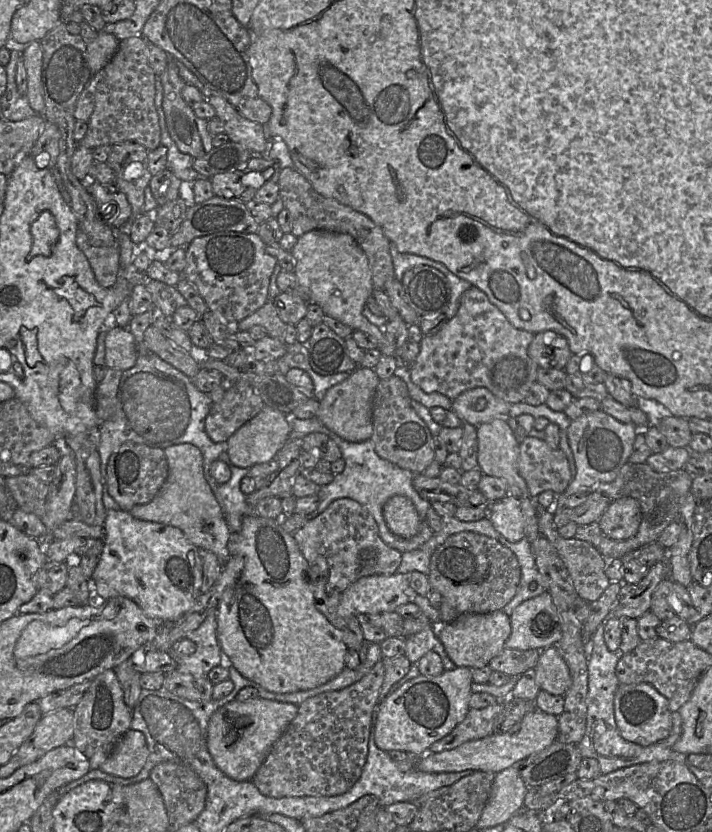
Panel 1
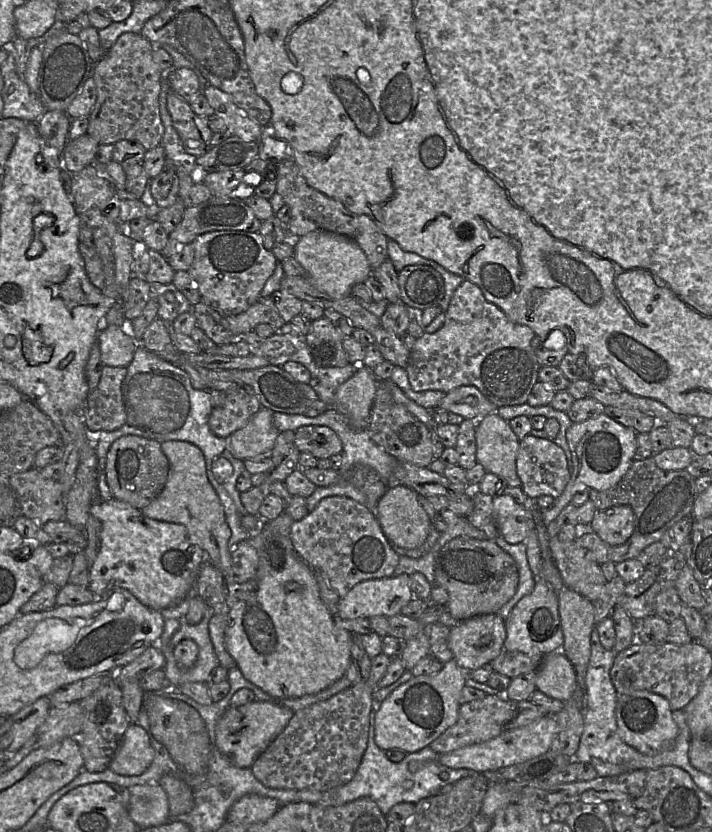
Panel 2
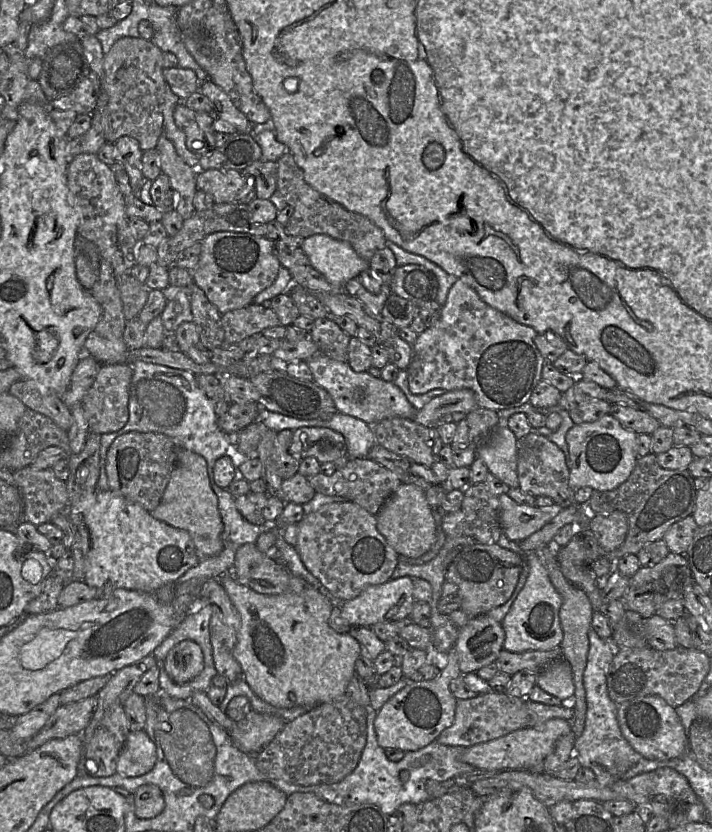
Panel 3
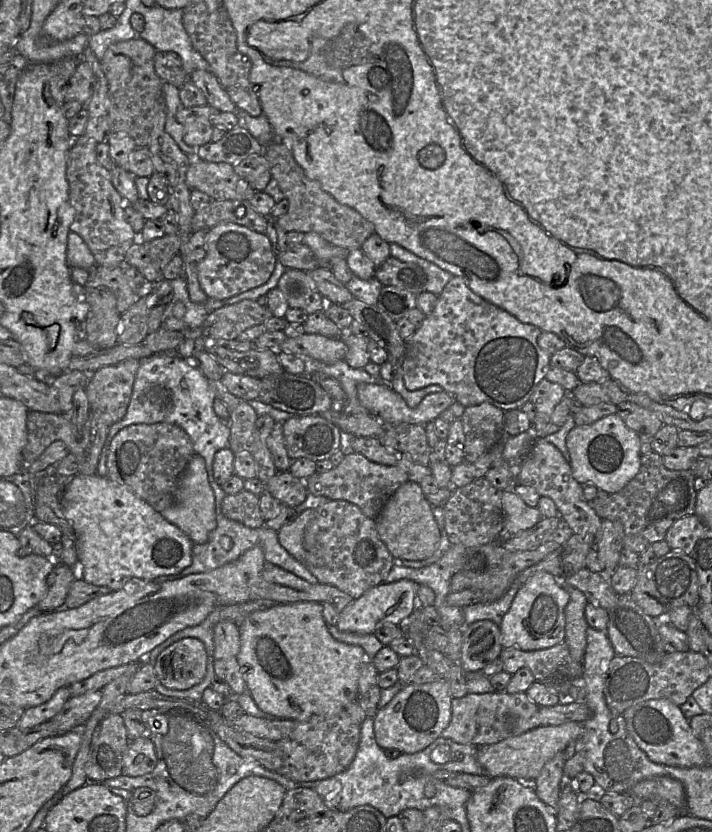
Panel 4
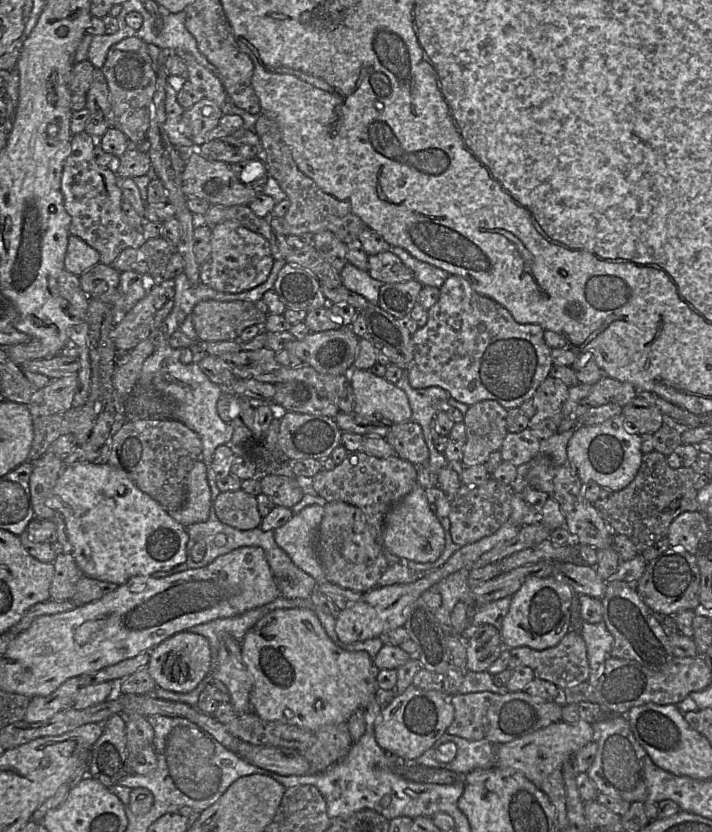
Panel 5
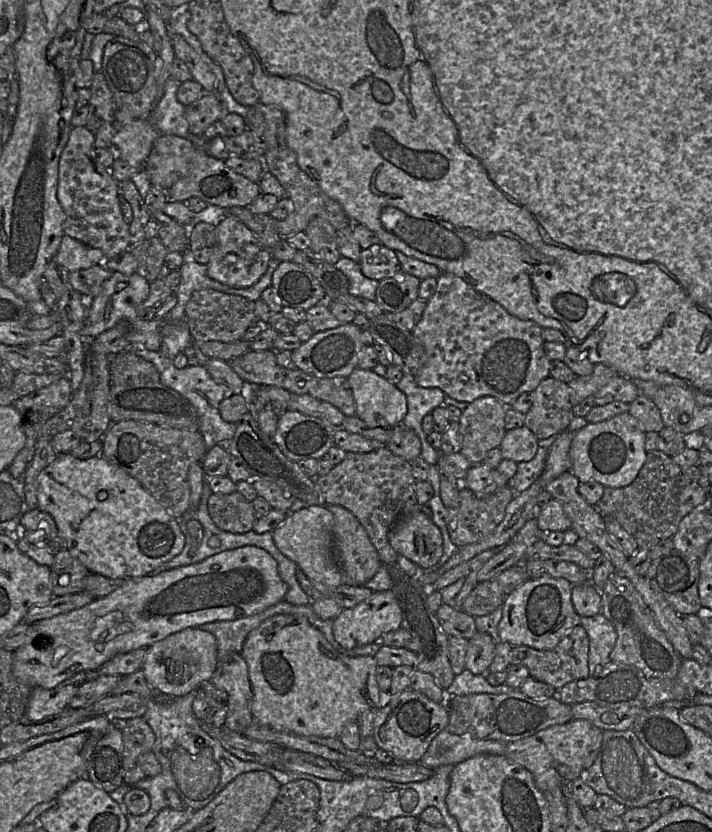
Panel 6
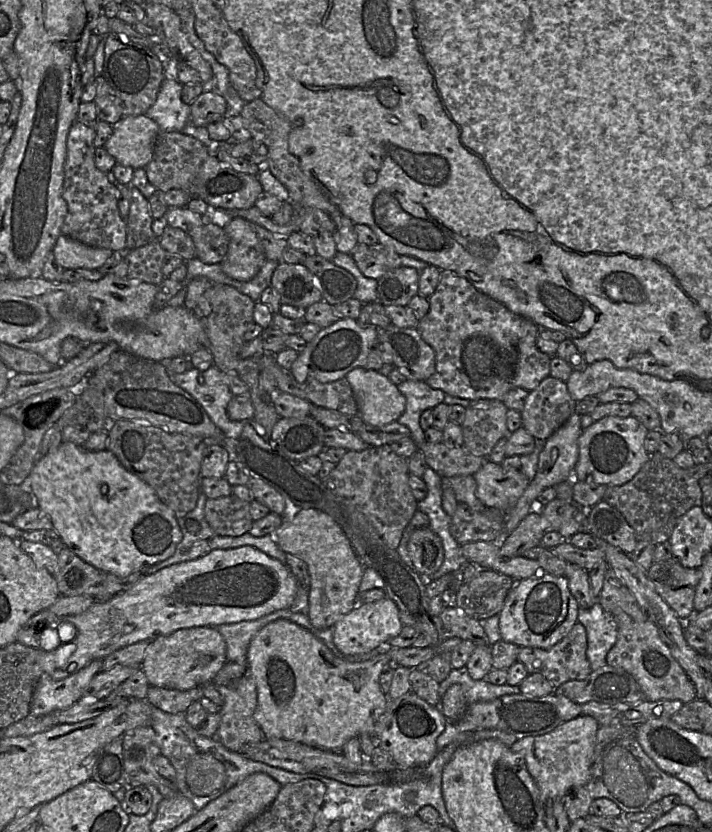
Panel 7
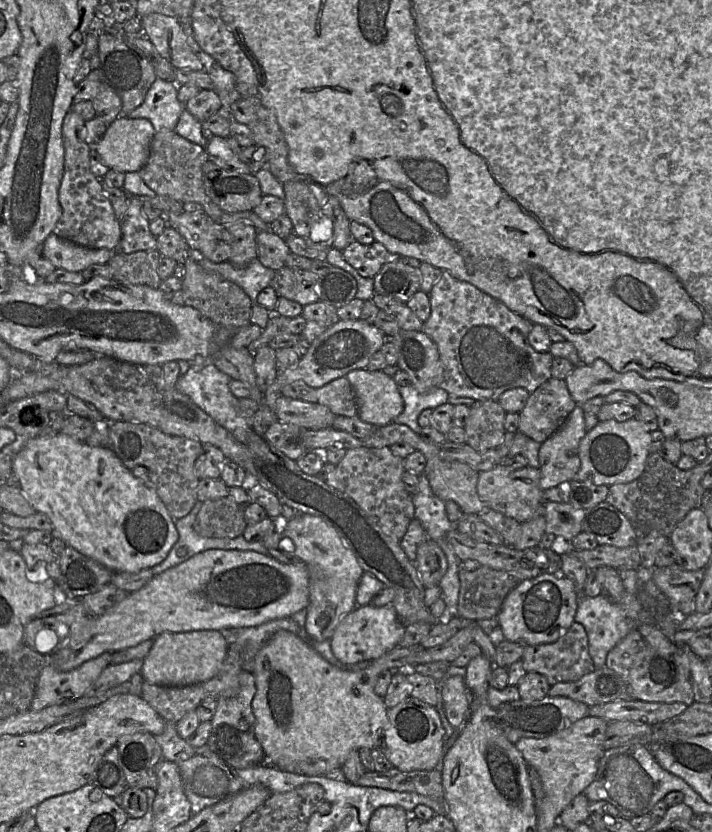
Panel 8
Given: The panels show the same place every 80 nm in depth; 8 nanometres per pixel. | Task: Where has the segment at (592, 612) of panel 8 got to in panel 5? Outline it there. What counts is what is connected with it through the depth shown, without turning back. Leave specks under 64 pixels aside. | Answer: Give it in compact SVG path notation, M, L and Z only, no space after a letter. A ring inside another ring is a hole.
M584 621L581 626L581 635L586 643L589 663L587 682L592 687L596 687L604 673L606 661L612 657L614 638L604 621L599 623Z

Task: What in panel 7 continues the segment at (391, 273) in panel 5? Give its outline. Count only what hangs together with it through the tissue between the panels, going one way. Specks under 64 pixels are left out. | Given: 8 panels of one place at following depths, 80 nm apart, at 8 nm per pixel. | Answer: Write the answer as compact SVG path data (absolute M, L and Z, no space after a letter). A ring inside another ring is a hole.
M378 242L374 245L357 243L357 245L355 246L354 250L350 255L352 256L357 267L364 276L376 280L382 277L387 271L402 266L400 255L398 255L392 249Z

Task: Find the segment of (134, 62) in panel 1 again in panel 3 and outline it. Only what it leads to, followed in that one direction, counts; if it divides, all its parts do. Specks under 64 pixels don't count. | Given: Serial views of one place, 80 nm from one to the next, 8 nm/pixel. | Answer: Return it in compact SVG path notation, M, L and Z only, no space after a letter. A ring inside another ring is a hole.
M141 37L118 39L103 57L104 77L97 98L104 137L114 143L122 136L135 138L142 151L156 147L159 137L164 134L163 102L166 81L163 76L162 51L151 41Z

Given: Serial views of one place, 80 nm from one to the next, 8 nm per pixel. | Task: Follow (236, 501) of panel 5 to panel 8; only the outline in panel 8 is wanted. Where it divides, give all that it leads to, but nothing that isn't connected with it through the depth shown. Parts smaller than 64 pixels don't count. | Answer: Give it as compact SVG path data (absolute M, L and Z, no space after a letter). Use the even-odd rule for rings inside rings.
M231 496L207 500L196 516L193 529L202 537L236 538L248 526L244 509Z

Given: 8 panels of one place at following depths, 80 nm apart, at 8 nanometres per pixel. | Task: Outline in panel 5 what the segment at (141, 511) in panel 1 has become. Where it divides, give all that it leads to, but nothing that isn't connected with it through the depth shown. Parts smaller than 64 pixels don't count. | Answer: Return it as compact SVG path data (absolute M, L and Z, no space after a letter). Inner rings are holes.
M198 460L187 477L187 499L178 510L168 512L185 528L196 523L206 522L211 507L211 490L207 479L207 467Z

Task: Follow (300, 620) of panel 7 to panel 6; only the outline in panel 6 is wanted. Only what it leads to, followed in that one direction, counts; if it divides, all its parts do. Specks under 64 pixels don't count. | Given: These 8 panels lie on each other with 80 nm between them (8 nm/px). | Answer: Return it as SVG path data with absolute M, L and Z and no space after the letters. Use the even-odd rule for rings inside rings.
M283 600L265 610L247 617L227 621L214 621L198 626L199 629L212 633L217 641L218 663L225 662L231 653L241 653L247 635L266 619L277 614L303 615L322 632L327 641L338 652L345 654L344 649L333 634L333 620L323 620L313 611L312 606L293 605Z

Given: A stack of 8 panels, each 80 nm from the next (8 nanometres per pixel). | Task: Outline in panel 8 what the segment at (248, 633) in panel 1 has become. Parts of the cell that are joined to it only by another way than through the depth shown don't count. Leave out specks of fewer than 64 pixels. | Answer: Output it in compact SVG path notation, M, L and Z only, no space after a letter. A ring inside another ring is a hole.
M286 630L276 632L255 655L253 670L256 685L252 701L255 735L262 746L264 761L294 773L294 768L301 762L325 760L338 762L342 766L351 751L378 748L388 721L384 699L374 691L378 675L384 670L408 669L415 665L415 657L415 648L396 646L364 670L345 671L333 666L297 635Z

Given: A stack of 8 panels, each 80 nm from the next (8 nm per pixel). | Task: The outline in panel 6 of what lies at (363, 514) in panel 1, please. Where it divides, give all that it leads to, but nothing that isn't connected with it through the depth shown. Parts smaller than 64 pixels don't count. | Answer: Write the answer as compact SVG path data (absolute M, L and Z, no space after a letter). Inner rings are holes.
M325 504L334 517L333 552L344 577L344 584L364 586L383 565L367 531L348 509L340 505Z

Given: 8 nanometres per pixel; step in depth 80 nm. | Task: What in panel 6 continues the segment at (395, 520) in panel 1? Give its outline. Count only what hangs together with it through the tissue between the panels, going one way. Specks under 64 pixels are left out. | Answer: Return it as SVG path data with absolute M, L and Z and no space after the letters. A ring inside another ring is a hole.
M421 510L400 516L389 531L392 548L421 568L438 563L443 554L443 537L432 518Z

